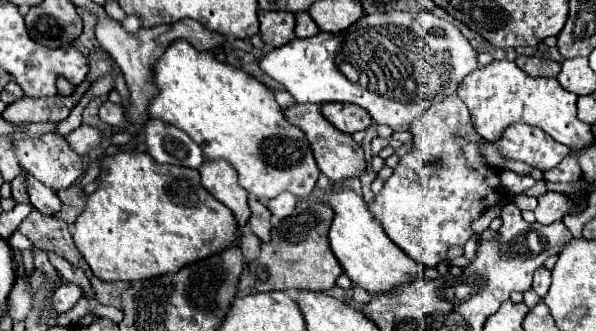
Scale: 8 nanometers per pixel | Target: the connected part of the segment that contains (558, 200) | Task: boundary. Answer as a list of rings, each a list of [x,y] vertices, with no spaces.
[[[545,193],[539,197],[535,219],[541,225],[551,225],[555,221],[561,221],[567,209],[571,209],[571,201],[567,201],[567,197],[563,197],[561,193]]]

